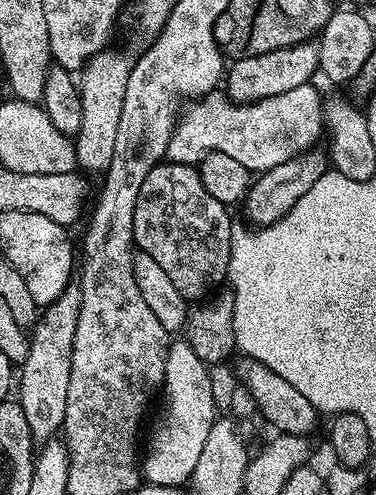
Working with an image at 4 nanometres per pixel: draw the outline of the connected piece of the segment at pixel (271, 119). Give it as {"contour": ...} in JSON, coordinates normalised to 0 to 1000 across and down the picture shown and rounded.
{"contour":[[[827,166],[795,172],[787,180],[739,188],[737,194],[707,196],[681,206],[646,212],[620,206],[604,190],[556,188],[524,198],[511,216],[476,234],[468,265],[447,295],[444,319],[460,329],[529,331],[532,323],[559,305],[601,309],[601,317],[622,317],[633,333],[654,333],[654,341],[673,349],[715,345],[785,313],[803,313],[811,305],[843,295],[840,279],[856,273],[856,192],[832,178]]]}

